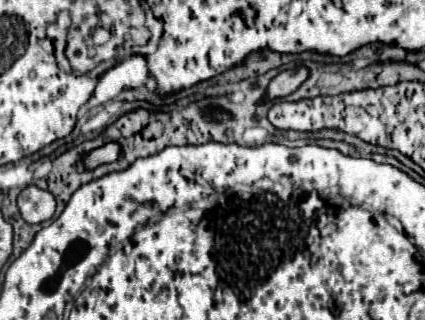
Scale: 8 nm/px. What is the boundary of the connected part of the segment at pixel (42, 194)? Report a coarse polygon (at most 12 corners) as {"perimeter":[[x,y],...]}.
{"perimeter":[[36,186],[18,196],[28,224],[54,216],[54,196]]}

